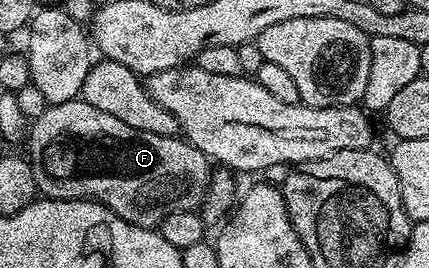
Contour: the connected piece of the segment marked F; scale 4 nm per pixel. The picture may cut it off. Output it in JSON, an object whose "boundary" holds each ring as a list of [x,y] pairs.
{"boundary":[[[81,100],[47,105],[46,110],[38,117],[33,119],[32,125],[28,130],[28,143],[30,142],[30,154],[28,161],[34,173],[34,184],[39,195],[48,198],[88,198],[91,202],[99,202],[102,206],[107,206],[116,216],[120,216],[128,224],[133,226],[149,226],[156,228],[164,220],[164,216],[172,216],[172,212],[197,211],[206,199],[206,189],[210,187],[210,176],[212,173],[212,163],[205,154],[196,149],[185,137],[175,136],[156,136],[152,132],[140,132],[136,128],[128,128],[116,116],[108,116],[108,112],[100,112],[100,108],[92,108],[92,104]]]}

